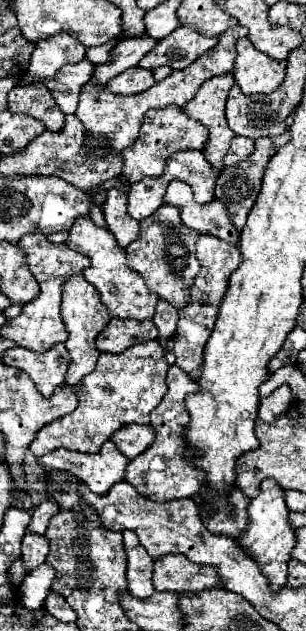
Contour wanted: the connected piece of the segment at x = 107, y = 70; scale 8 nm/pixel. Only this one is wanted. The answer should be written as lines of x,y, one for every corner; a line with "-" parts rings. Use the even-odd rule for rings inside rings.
151,36
119,40
115,50
111,52
111,60
107,64
101,64
101,66
95,68
93,82
99,82
99,84
105,86
113,76
117,76
117,74
125,72
127,68
135,66
147,52
151,52
155,48
157,42
159,40
155,40

